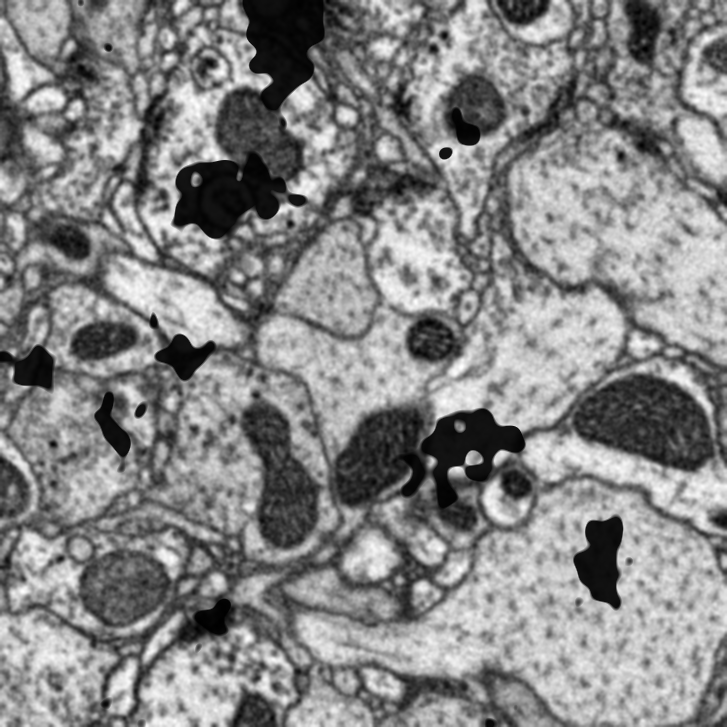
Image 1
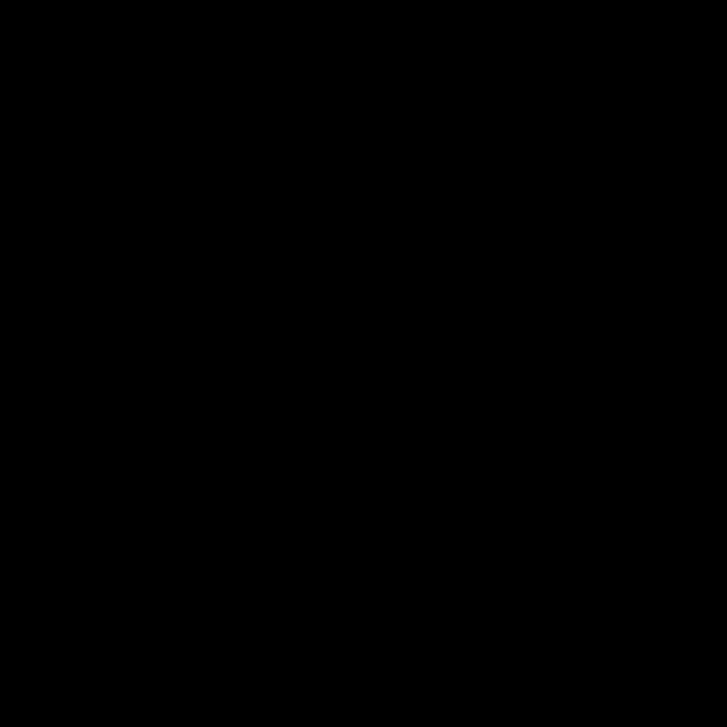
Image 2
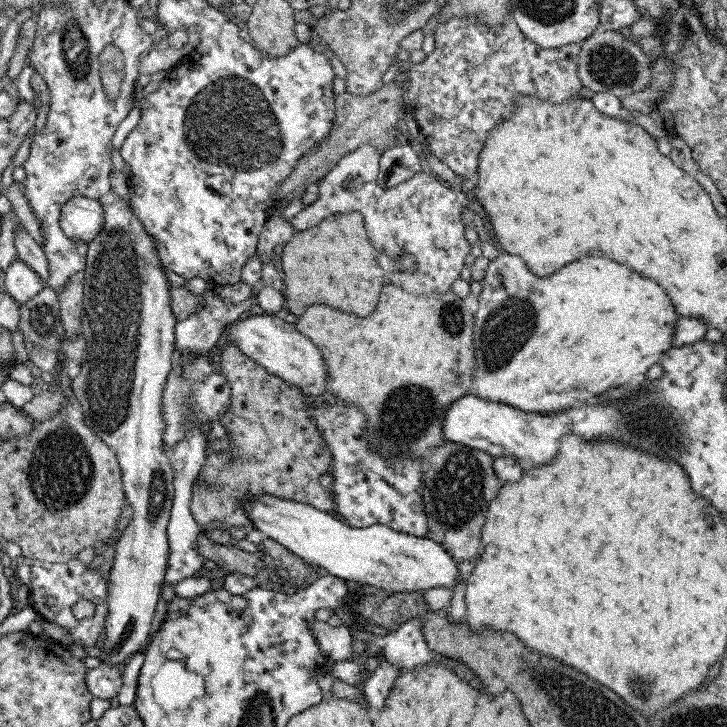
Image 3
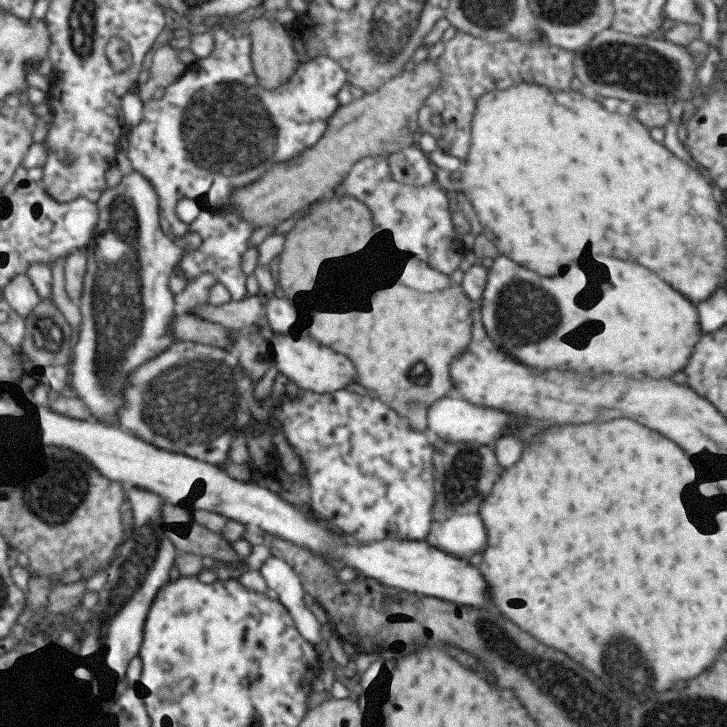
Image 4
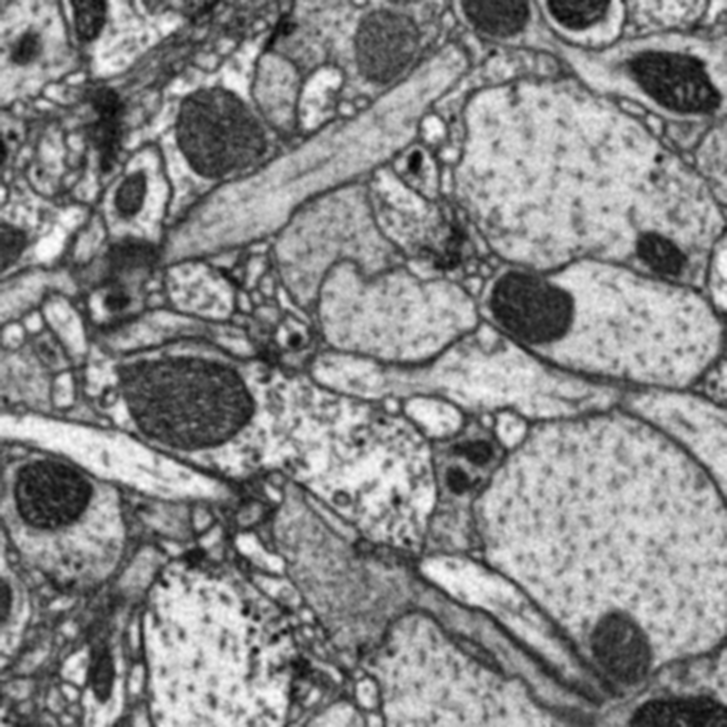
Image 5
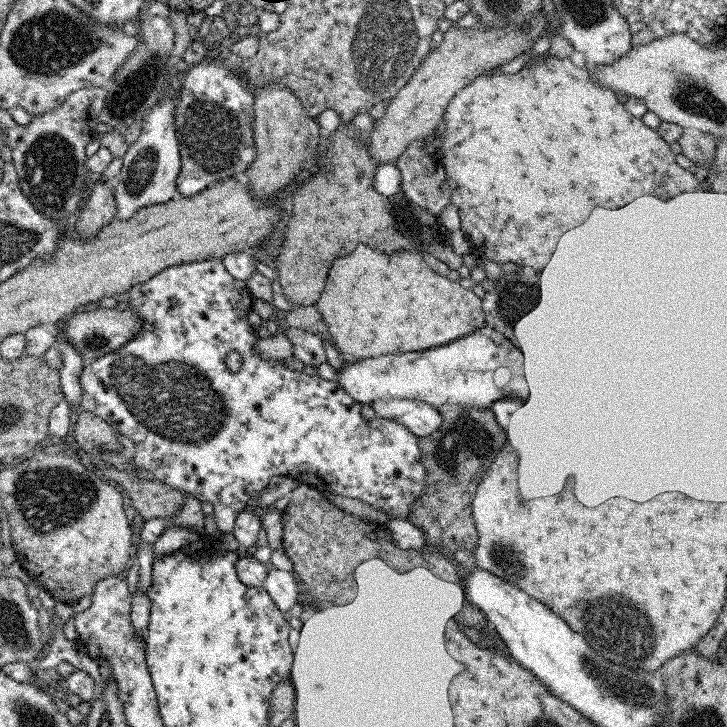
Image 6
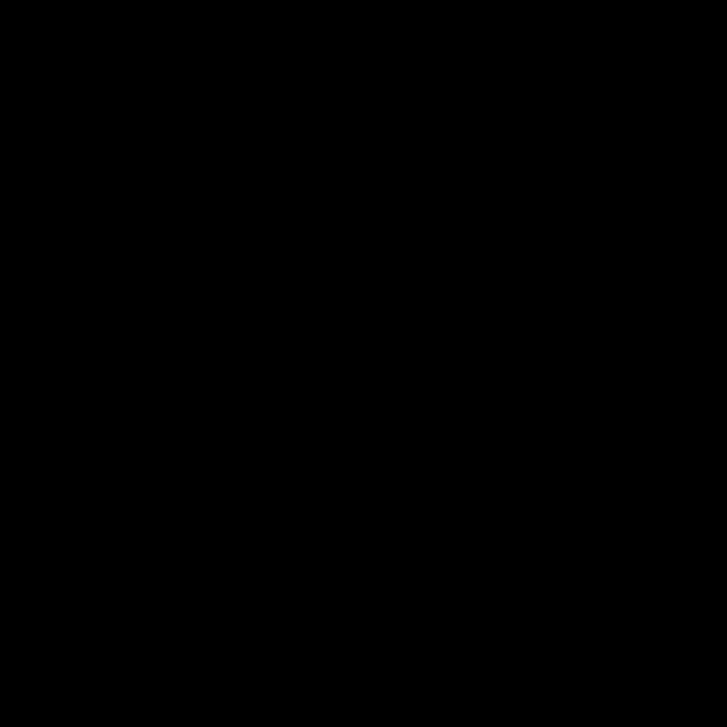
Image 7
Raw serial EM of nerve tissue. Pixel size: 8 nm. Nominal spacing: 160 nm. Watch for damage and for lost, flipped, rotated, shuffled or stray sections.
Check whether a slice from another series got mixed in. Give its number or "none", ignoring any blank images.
none

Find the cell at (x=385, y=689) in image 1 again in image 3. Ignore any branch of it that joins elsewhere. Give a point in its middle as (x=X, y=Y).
(x=335, y=644)

